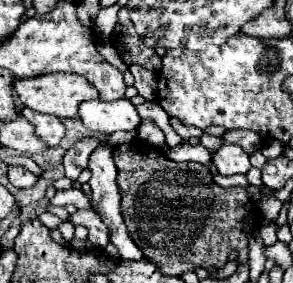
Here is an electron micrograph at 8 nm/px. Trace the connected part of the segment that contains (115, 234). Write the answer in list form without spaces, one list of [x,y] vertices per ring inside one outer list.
[[[98,147],[90,155],[88,169],[92,171],[90,187],[92,187],[92,199],[94,207],[100,213],[102,221],[110,229],[110,243],[120,251],[122,259],[142,259],[142,251],[132,243],[128,229],[124,225],[122,209],[120,209],[120,189],[116,185],[118,169],[112,161],[112,149],[110,147]]]

